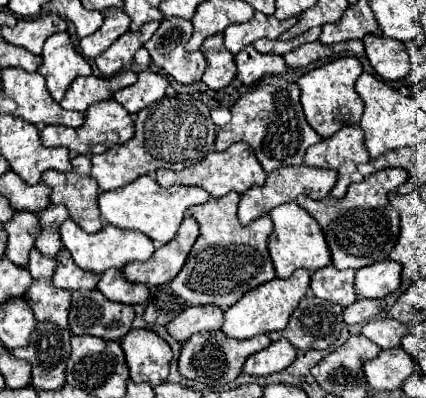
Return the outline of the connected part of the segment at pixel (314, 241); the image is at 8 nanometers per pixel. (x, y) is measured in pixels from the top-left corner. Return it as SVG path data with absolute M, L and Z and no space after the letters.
M286 202L284 206L282 204L276 206L270 212L270 218L274 224L274 230L268 238L268 248L270 248L270 258L274 262L276 274L280 278L288 278L296 268L306 268L306 270L314 272L318 268L332 264L330 250L326 246L326 240L324 240L324 234L320 230L318 222L304 208L300 208L296 202Z

